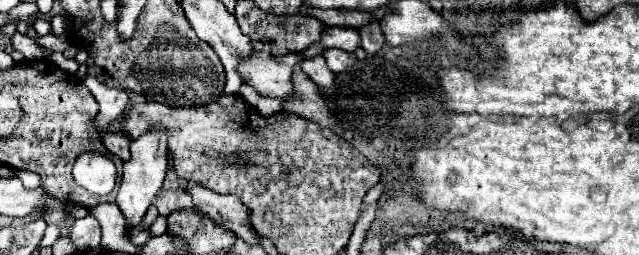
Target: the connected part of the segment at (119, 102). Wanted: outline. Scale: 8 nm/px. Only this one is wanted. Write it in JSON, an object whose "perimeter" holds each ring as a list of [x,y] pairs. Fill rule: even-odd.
{"perimeter":[[[85,74],[83,84],[91,90],[95,100],[99,102],[99,114],[89,120],[91,126],[99,128],[99,130],[113,126],[121,118],[121,114],[129,102],[127,92],[125,90],[113,90],[109,86],[97,82],[97,78],[93,74]]]}

